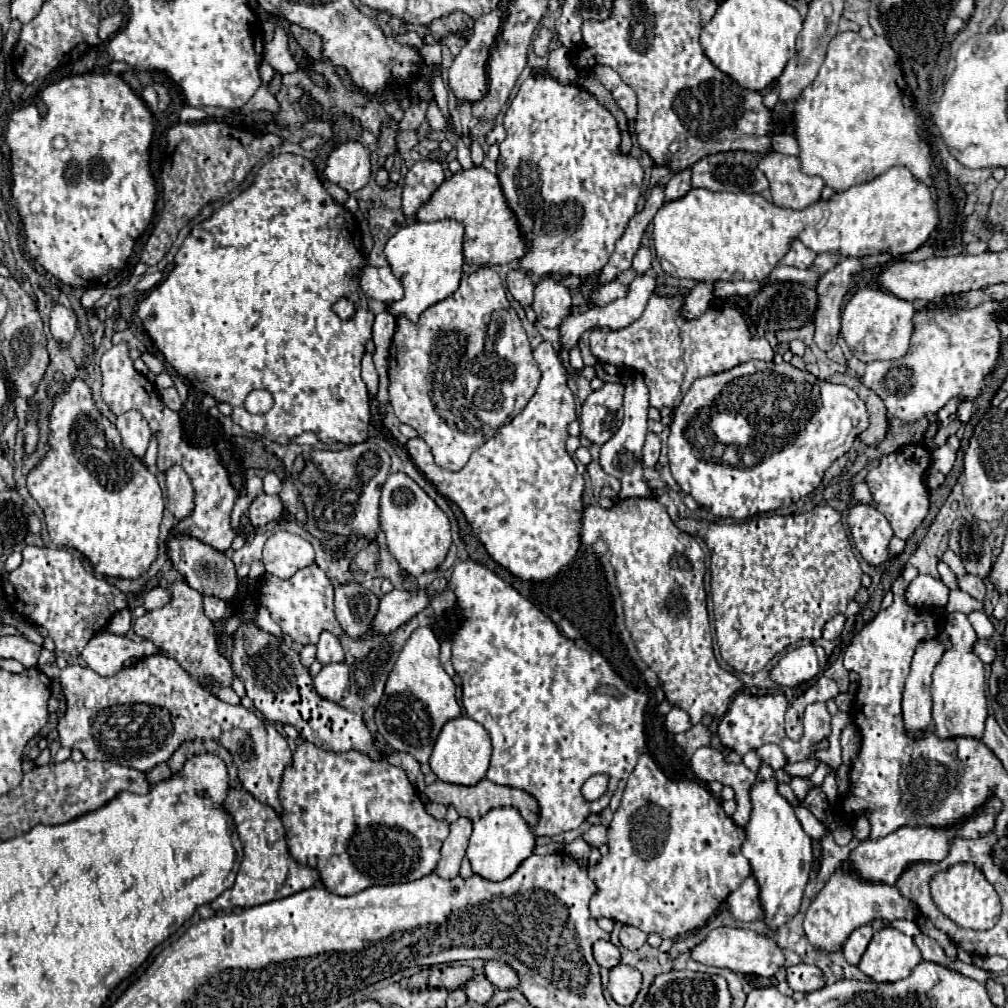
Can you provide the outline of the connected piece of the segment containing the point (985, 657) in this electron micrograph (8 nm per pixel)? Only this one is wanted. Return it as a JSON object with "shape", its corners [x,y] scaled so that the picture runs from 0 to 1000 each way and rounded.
{"shape":[[[969,636],[965,644],[967,644],[969,652],[971,652],[975,658],[985,658],[985,656],[987,656],[987,652],[989,652],[989,644],[979,642],[979,640],[977,640],[977,638],[973,638],[973,636]]]}

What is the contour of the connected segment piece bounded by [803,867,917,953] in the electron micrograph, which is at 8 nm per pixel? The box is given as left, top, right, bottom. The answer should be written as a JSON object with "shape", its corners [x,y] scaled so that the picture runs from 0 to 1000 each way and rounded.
{"shape":[[[832,860],[820,878],[811,886],[809,894],[799,906],[797,922],[803,932],[803,936],[818,945],[828,945],[834,943],[838,932],[848,924],[850,920],[864,916],[868,912],[900,912],[908,914],[910,912],[910,900],[898,892],[888,880],[876,878],[876,876],[858,876],[850,868],[842,866],[840,862]]]}

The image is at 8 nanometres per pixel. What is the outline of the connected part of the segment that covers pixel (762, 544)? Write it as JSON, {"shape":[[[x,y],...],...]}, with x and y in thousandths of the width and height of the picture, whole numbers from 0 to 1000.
{"shape":[[[811,501],[807,503],[807,507],[803,509],[793,509],[793,511],[765,511],[765,513],[751,513],[745,515],[741,519],[733,519],[733,521],[709,521],[709,519],[689,519],[689,517],[682,517],[682,525],[684,529],[693,529],[699,537],[699,541],[705,547],[705,564],[707,564],[707,606],[709,606],[709,624],[711,624],[711,636],[713,636],[713,644],[715,644],[715,652],[733,668],[751,668],[755,666],[769,650],[773,650],[781,640],[791,638],[791,636],[813,636],[814,628],[816,628],[816,620],[826,614],[830,608],[838,608],[840,598],[846,596],[850,584],[854,582],[854,570],[856,566],[852,564],[852,557],[844,547],[840,529],[834,521],[834,511],[822,503],[822,501]]]}

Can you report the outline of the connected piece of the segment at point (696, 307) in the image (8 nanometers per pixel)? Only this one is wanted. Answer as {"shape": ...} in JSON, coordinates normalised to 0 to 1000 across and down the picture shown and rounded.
{"shape":[[[695,279],[695,281],[691,281],[691,285],[686,287],[684,293],[680,295],[678,313],[682,316],[693,314],[703,305],[703,299],[707,297],[707,287],[709,287],[707,279]]]}

